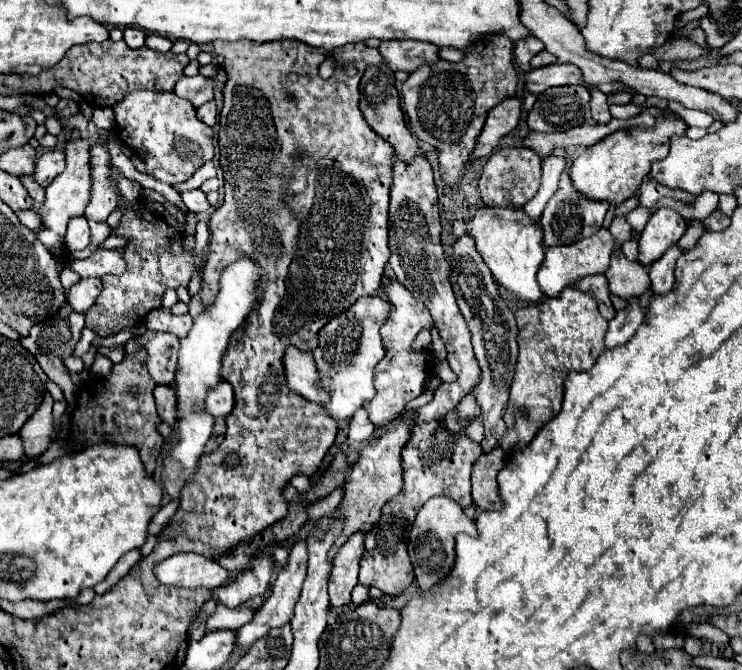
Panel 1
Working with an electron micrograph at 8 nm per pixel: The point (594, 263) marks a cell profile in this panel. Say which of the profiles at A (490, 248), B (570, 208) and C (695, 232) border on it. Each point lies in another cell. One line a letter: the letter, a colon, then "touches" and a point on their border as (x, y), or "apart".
A: touches (537, 271)
B: touches (575, 241)
C: apart

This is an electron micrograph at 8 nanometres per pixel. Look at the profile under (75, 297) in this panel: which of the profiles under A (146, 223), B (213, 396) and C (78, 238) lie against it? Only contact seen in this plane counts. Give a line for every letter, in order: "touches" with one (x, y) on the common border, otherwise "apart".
A: touches (97, 297)
B: apart
C: apart

